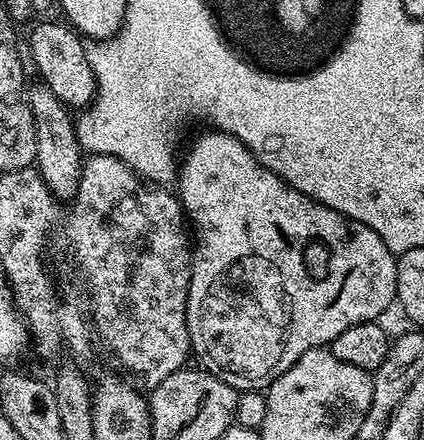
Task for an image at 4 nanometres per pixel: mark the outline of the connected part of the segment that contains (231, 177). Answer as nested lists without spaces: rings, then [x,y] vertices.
[[[208,130],[189,148],[189,153],[184,153],[183,159],[179,164],[179,185],[181,184],[181,192],[179,191],[179,199],[181,207],[185,209],[188,219],[191,221],[192,231],[195,233],[195,247],[193,250],[193,269],[191,270],[191,286],[187,290],[187,334],[189,335],[189,346],[192,355],[197,356],[196,363],[200,365],[204,371],[209,372],[215,378],[219,378],[223,382],[227,382],[227,386],[236,388],[238,392],[260,392],[268,389],[269,385],[274,384],[281,375],[286,372],[294,362],[303,354],[307,354],[307,350],[312,348],[323,348],[331,343],[335,338],[339,338],[339,334],[343,334],[343,330],[347,330],[356,324],[367,324],[376,321],[377,316],[381,316],[389,307],[394,307],[397,299],[397,256],[383,242],[383,238],[379,238],[379,234],[375,234],[375,230],[371,230],[371,226],[363,226],[363,222],[355,222],[351,218],[347,218],[343,214],[339,214],[335,210],[331,210],[327,205],[321,204],[318,200],[312,200],[310,196],[305,196],[299,190],[292,188],[282,176],[277,176],[269,168],[264,168],[255,157],[253,157],[253,149],[248,144],[239,142],[239,138],[229,135],[228,132],[220,130]]]

